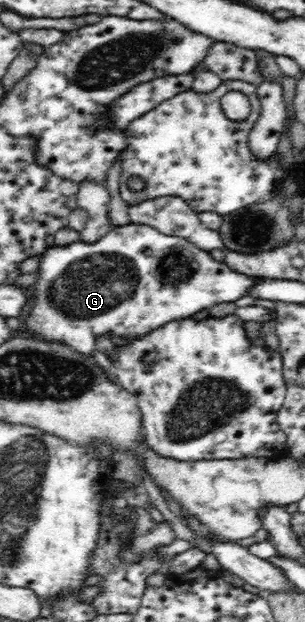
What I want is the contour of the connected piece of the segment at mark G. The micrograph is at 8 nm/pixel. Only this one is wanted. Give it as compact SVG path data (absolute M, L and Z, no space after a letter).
M128 223L122 226L112 227L112 230L108 232L108 234L105 234L96 242L88 243L78 240L64 246L58 246L56 244L47 246L46 250L40 255L39 269L37 270L39 275L30 289L30 297L32 297L30 315L24 318L26 330L28 330L30 334L34 334L34 337L37 337L40 340L67 344L76 352L90 358L93 356L94 352L96 352L96 340L102 338L102 335L105 335L106 337L121 336L122 338L144 338L148 336L152 330L164 326L166 322L190 318L193 314L196 314L196 312L209 309L211 306L214 306L214 304L220 304L220 302L234 302L235 300L238 300L238 298L242 298L242 296L249 294L250 289L255 285L255 282L262 279L256 276L248 276L236 272L234 269L231 269L225 261L216 261L210 256L209 251L198 248L186 239L162 234L159 230L154 229L154 227L150 225L138 223Z

